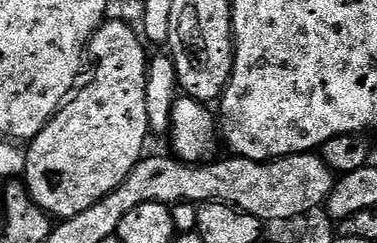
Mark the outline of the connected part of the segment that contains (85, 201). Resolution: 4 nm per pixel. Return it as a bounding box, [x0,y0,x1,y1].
[25,21,152,220]

